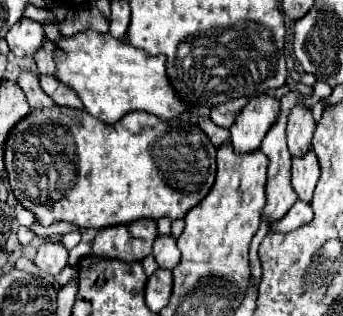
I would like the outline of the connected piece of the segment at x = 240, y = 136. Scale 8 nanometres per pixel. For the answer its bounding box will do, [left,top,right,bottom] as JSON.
[230,96,278,154]

